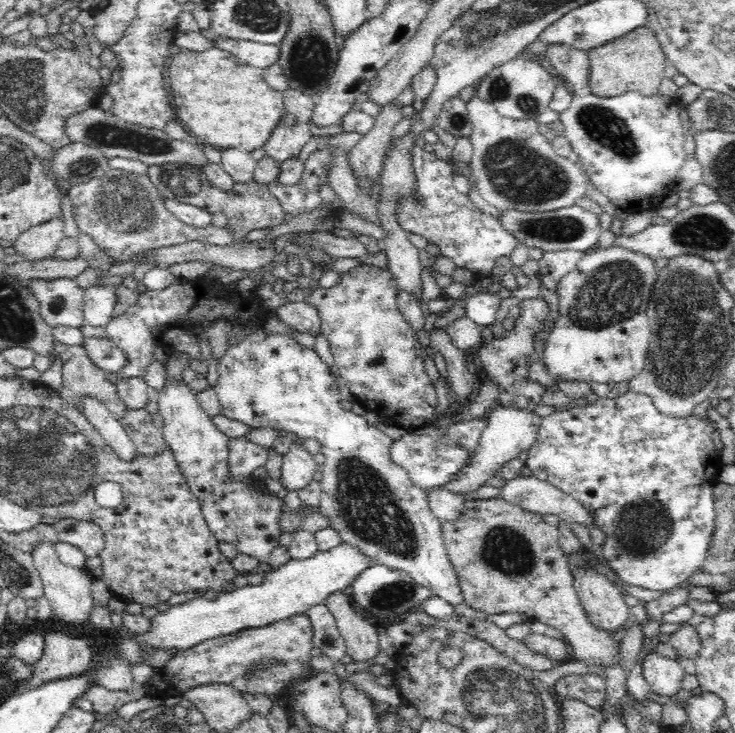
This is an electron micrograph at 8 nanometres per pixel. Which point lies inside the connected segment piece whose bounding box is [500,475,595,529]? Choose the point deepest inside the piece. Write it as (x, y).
(531, 494)

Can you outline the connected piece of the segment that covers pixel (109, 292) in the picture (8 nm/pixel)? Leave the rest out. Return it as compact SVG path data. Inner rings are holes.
M94 285L84 289L84 320L90 326L103 326L116 316L113 312L118 310L114 305L119 301L115 292L116 287L108 285Z

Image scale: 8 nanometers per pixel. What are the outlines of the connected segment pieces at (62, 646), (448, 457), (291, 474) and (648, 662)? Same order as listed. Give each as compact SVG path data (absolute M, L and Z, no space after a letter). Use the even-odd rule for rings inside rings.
M47 632L43 655L34 664L32 678L22 682L16 693L42 686L58 679L82 674L92 662L94 648L84 636L76 638L67 632Z
M409 430L399 440L395 440L389 455L394 464L407 470L414 486L424 490L432 490L433 487L444 486L447 482L453 481L461 468L471 459L471 451L468 449L446 444L438 437L418 434L415 430Z
M294 441L289 451L283 455L281 477L279 481L288 492L299 492L309 482L318 477L319 466L314 461L314 455L308 453L300 443Z
M650 650L641 664L643 677L652 692L660 696L677 694L685 672L676 659L670 659Z

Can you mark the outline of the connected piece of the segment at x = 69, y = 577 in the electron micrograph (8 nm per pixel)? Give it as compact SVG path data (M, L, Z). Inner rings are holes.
M42 543L34 546L31 556L44 584L44 596L50 601L53 618L70 624L88 624L90 610L96 606L91 595L94 578L86 570L65 566L59 560L54 544Z

